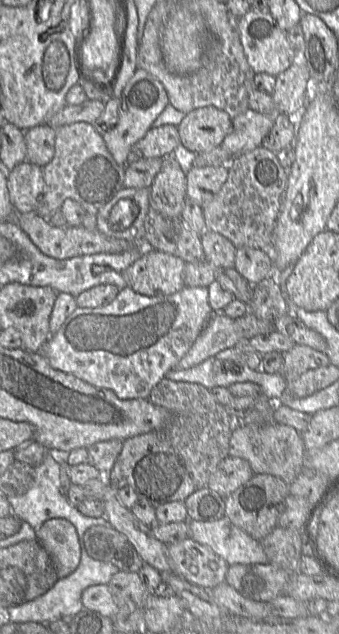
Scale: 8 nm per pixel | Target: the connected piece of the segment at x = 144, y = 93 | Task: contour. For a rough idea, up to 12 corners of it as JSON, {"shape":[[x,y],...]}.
{"shape":[[137,68],[117,124],[102,136],[118,165],[168,104],[162,83]]}

